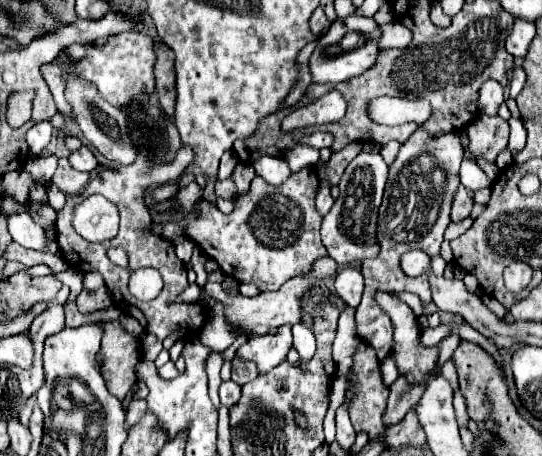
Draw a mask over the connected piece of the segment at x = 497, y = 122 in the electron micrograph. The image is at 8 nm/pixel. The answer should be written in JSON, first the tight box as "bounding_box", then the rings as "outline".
{"bounding_box":[466,114,510,163],"outline":[[[480,114],[474,122],[468,124],[466,132],[470,138],[470,146],[468,146],[470,154],[480,154],[494,163],[496,156],[508,144],[510,128],[508,128],[508,122],[502,120],[500,116]]]}

